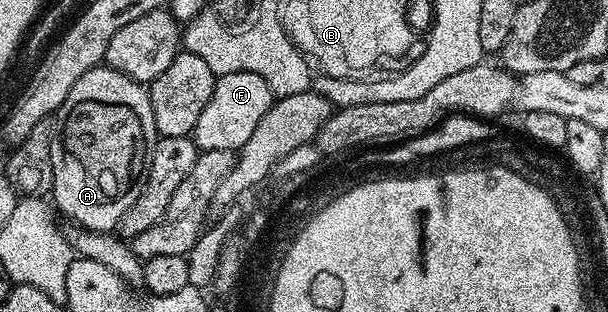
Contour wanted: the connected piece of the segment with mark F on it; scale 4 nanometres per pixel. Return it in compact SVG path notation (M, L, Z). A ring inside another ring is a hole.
M226 73L217 78L214 93L210 101L206 101L206 109L198 116L198 125L194 125L190 138L196 142L200 151L226 149L236 153L246 141L250 141L250 133L258 126L258 121L266 117L271 109L274 96L270 85L258 77L258 73Z

